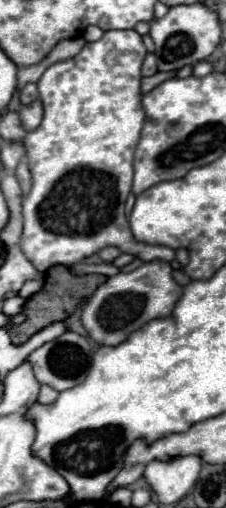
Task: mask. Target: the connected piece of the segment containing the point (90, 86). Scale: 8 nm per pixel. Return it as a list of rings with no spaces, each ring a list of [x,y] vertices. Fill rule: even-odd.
[[[108,30],[100,40],[88,42],[78,56],[48,66],[38,80],[44,118],[42,124],[36,130],[28,132],[22,140],[22,144],[26,146],[26,162],[32,172],[32,190],[22,202],[24,232],[20,246],[26,258],[40,272],[46,272],[56,264],[70,268],[106,246],[118,246],[144,262],[174,260],[172,248],[136,242],[124,214],[124,202],[132,190],[134,148],[138,146],[138,136],[144,124],[140,92],[140,66],[144,62],[144,56],[146,48],[138,32]]]

